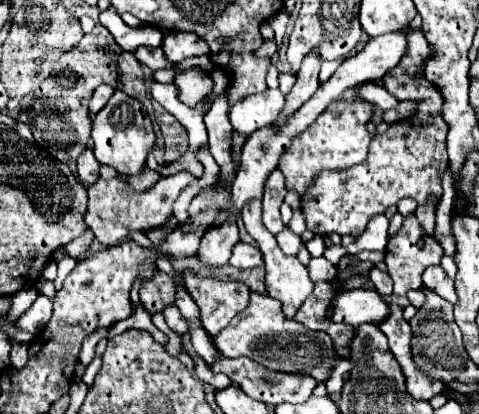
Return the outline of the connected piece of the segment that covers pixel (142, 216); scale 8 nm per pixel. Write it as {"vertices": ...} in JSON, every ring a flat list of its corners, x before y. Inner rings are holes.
{"vertices":[[175,173,163,177,163,185,155,185,149,191,135,191,131,189,129,183,121,181,119,177,113,179,99,179,91,187,97,187,89,193,89,203,87,203,87,213,85,213,85,223,87,227,93,229,94,236,107,247,117,245,125,241,133,240,144,247,153,246,150,239,142,231,153,229,153,227,163,225,167,217,171,217,171,205,179,197,179,193,193,181,195,177,191,173]]}

